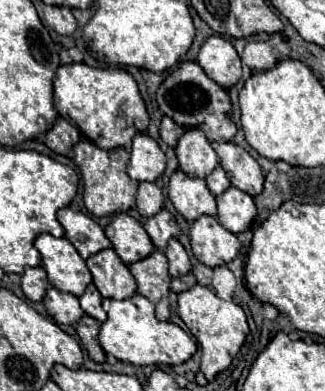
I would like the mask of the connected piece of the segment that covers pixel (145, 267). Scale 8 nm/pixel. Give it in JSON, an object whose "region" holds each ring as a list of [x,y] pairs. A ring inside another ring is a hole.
{"region":[[[153,251],[145,259],[139,259],[129,265],[137,281],[137,293],[147,297],[157,307],[157,319],[169,319],[169,283],[171,277],[167,273],[167,257],[161,251]]]}

